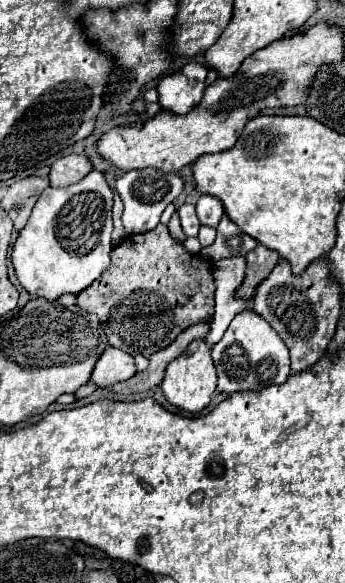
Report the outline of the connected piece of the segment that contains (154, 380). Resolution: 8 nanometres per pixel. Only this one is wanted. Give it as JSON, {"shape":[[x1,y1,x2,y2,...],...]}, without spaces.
{"shape":[[200,323,200,325,194,325,192,329,186,329,184,333,180,333,180,337,176,337,176,341,172,345,168,345,166,349,160,349,158,353,154,353,150,357,150,365,146,371,136,373,132,379,128,379,124,383,112,385,110,391,122,393,122,395,134,395,134,393,146,393,146,391,158,387,164,379,168,363,174,361,188,347,190,341,204,339,208,329,210,329,210,323]]}

